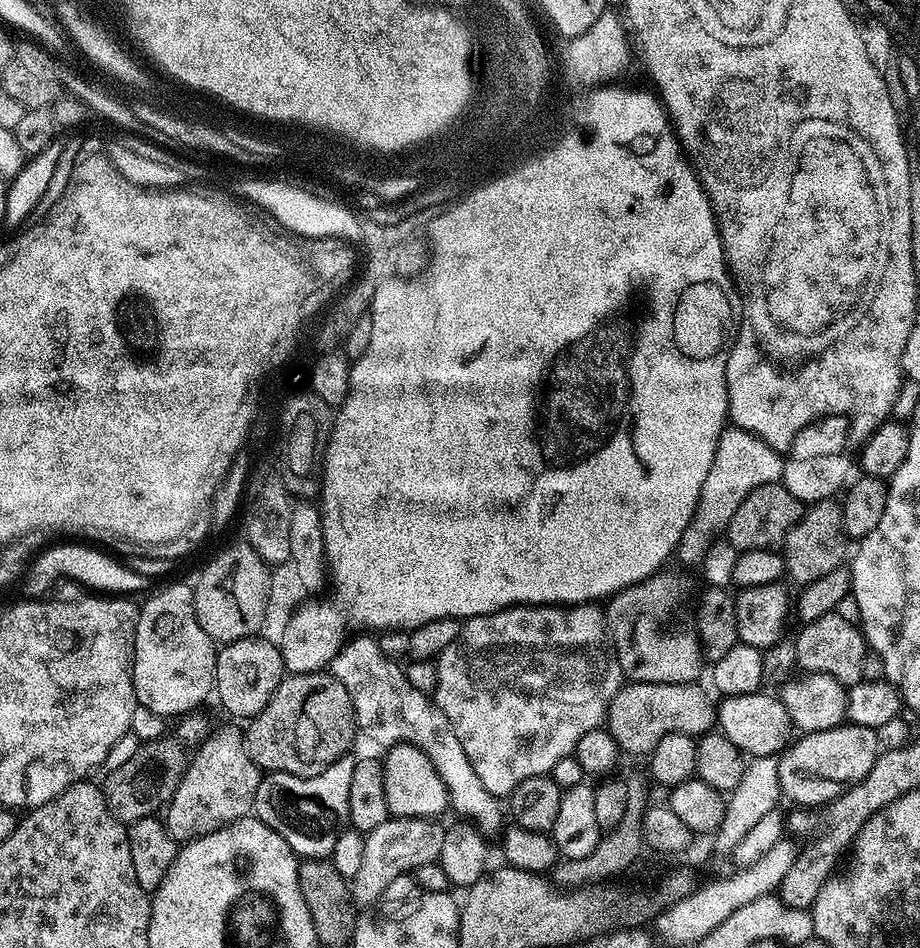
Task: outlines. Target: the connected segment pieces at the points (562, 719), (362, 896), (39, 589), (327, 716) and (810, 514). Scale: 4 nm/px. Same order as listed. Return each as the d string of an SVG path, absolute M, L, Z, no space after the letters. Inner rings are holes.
M595 603L578 604L575 606L517 606L503 608L500 612L491 612L489 616L474 616L463 621L458 638L435 661L436 664L436 694L435 704L450 720L454 734L458 736L462 747L469 758L470 765L474 768L486 790L490 794L504 798L507 797L522 782L531 776L543 776L551 773L554 762L558 758L573 755L578 746L578 738L590 730L601 727L608 715L608 707L618 694L622 686L622 673L620 665L616 663L615 655L610 651L609 641L606 639L606 616L600 612Z
M390 816L378 830L364 836L362 863L358 874L350 877L352 899L357 905L375 905L384 892L384 885L389 880L396 880L405 874L415 873L418 866L426 862L437 861L440 856L440 840L444 828L435 819L410 819L408 816Z
M84 542L68 543L72 544L60 544L54 547L51 545L35 555L18 582L21 592L26 594L25 597L45 597L49 593L47 591L52 589L61 577L80 583L88 587L85 589L89 591L115 596L132 596L134 592L151 587L151 579L136 572L127 563L123 561L121 563L102 552L103 549Z
M328 670L285 675L270 702L247 721L243 733L244 749L261 770L265 773L285 772L302 778L322 774L326 766L351 749L348 747L352 739L358 736L346 687Z
M835 499L809 503L800 515L800 521L786 534L782 545L784 571L787 579L797 580L803 586L830 574L830 570L841 567L844 560L846 537L842 530L840 504Z

